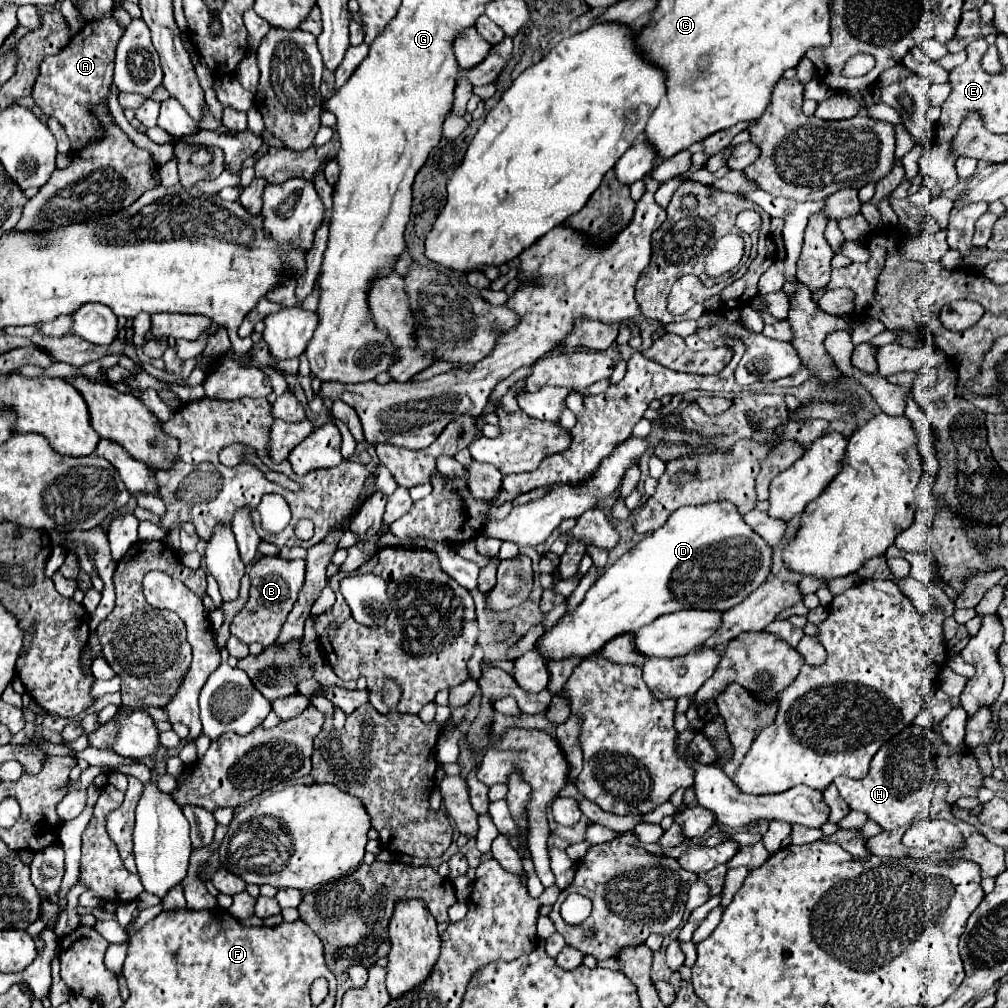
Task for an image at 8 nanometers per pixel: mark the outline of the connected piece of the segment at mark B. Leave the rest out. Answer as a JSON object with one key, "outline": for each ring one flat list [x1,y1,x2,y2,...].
{"outline":[[260,556,250,570,250,598,244,608,232,620,232,636,244,644,260,642,272,646,280,634,280,628,292,610,298,590,304,584,304,560,282,560,280,556]]}

